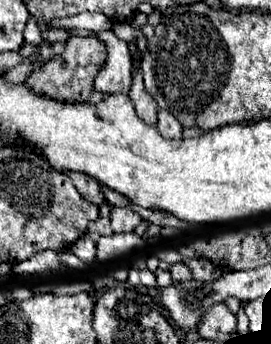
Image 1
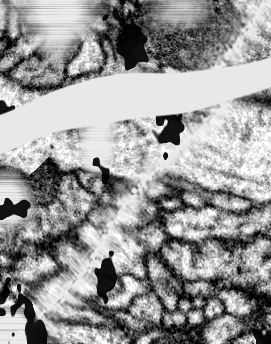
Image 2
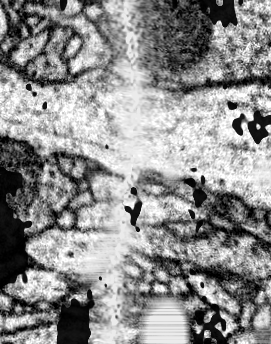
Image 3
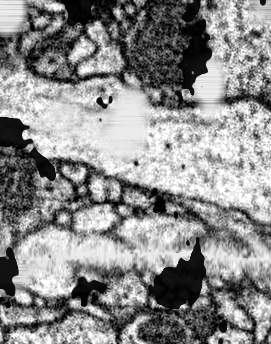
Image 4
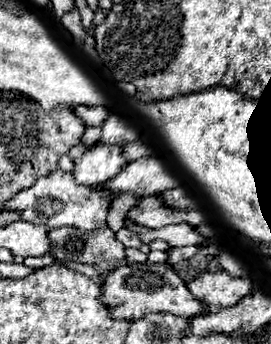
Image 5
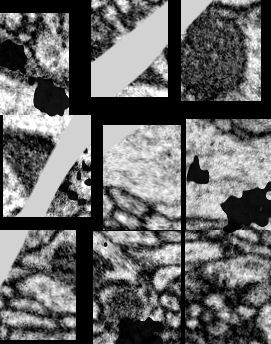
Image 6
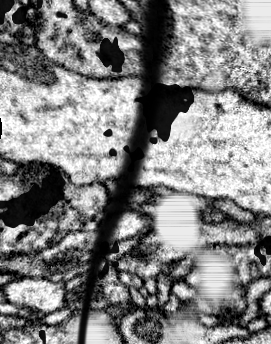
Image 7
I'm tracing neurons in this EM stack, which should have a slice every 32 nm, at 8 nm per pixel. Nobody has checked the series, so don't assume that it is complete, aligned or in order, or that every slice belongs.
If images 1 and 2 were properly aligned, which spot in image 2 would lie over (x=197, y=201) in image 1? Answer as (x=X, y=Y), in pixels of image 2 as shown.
(x=214, y=170)

